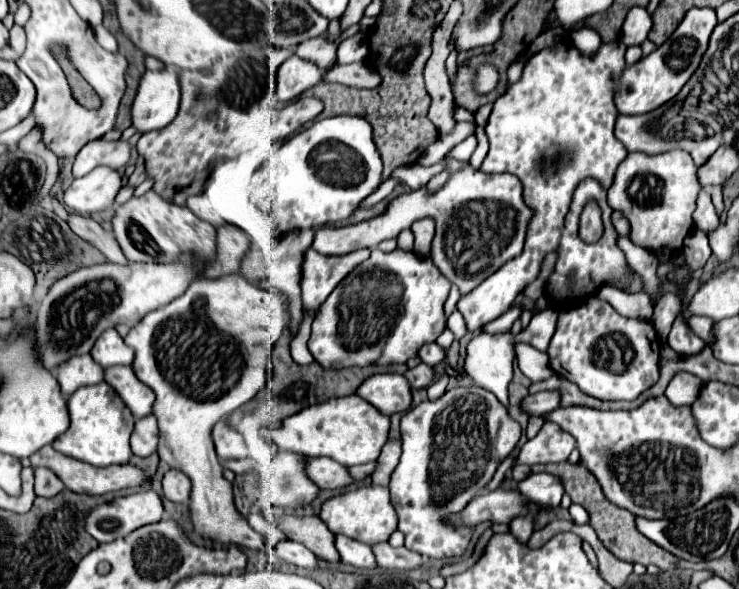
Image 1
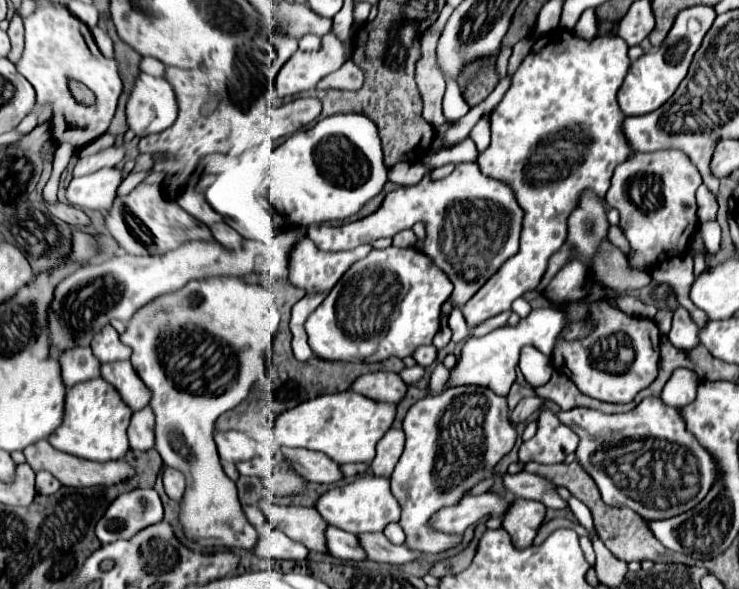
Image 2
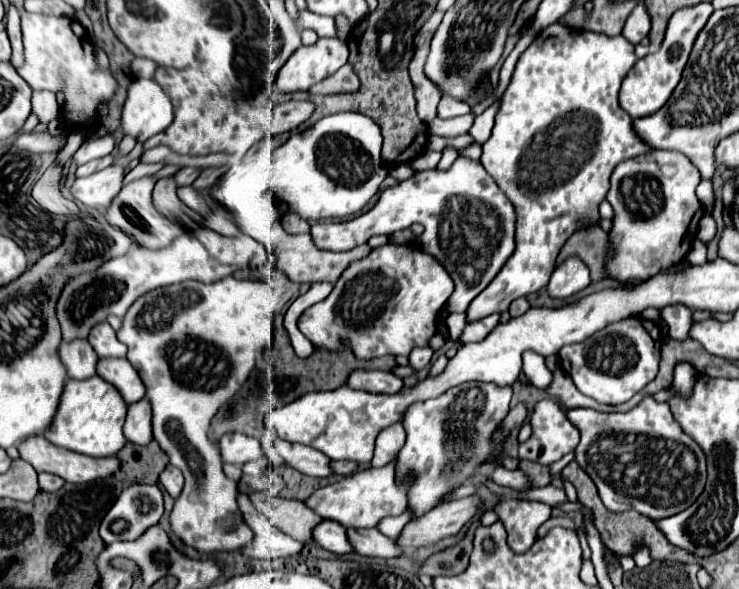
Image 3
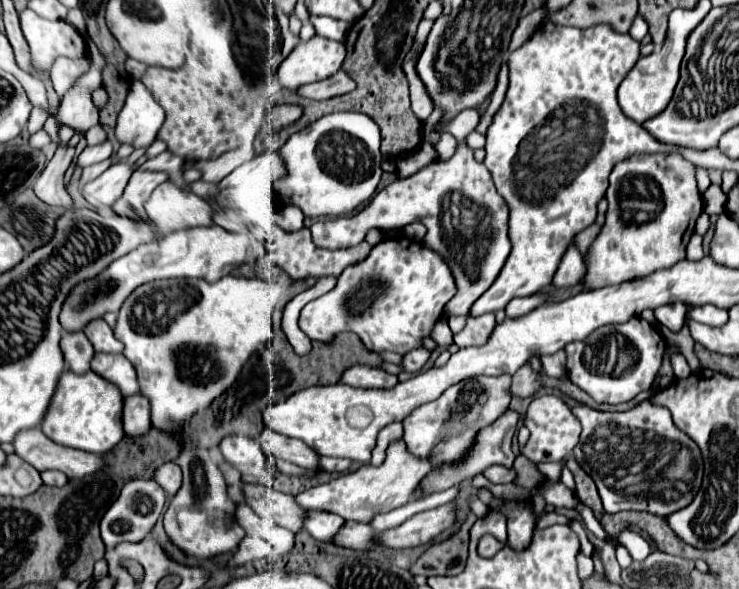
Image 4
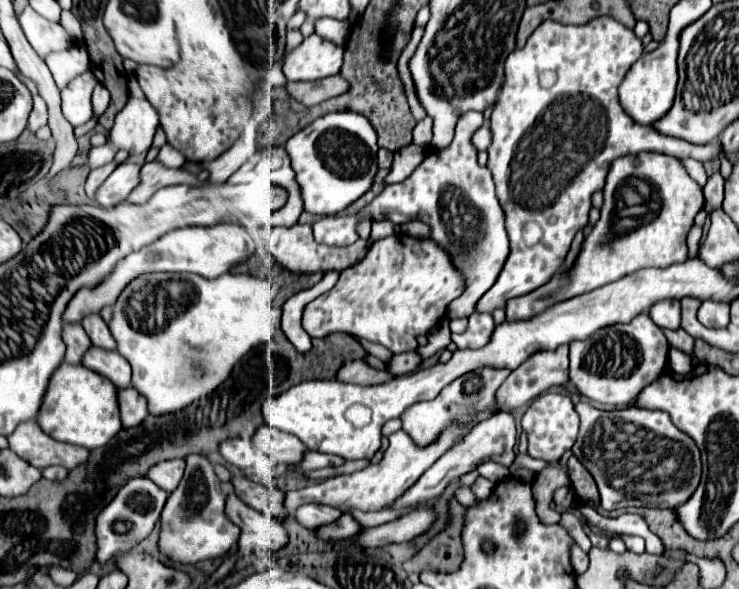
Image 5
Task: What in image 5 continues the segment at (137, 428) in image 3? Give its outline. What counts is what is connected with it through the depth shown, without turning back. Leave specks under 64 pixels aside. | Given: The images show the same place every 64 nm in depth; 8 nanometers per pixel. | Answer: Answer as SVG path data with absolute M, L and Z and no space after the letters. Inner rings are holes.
M134 388L118 390L118 406L120 406L120 418L124 428L136 428L148 416L146 398Z

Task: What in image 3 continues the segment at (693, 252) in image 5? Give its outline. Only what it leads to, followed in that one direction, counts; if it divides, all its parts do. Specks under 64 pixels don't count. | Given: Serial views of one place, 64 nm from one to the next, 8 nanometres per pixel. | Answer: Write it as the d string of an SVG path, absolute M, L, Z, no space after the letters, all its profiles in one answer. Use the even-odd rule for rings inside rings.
M694 239L686 259L693 265L702 265L707 262L707 247L699 239Z

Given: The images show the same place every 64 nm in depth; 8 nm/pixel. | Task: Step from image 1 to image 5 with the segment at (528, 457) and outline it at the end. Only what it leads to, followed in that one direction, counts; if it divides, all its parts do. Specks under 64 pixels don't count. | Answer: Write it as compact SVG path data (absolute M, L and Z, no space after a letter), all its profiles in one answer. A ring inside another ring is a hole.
M546 392L546 394L540 394L536 400L532 400L526 414L522 416L522 428L528 434L528 456L540 458L546 462L558 462L562 454L574 446L578 428L580 428L580 420L572 406L570 396Z

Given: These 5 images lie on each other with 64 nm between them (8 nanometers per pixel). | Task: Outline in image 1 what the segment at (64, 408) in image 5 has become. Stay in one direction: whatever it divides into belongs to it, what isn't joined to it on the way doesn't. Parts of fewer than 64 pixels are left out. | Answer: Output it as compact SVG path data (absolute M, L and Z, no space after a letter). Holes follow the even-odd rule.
M100 382L98 386L86 386L86 390L78 390L78 394L72 394L68 398L68 412L70 430L62 434L58 442L54 442L54 450L98 468L130 462L130 436L134 430L134 416L106 382Z

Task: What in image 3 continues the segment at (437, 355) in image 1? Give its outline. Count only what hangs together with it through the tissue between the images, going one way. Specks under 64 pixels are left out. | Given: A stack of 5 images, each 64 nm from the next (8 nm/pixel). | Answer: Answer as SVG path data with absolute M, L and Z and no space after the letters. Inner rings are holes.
M430 346L414 348L414 350L410 352L410 366L412 366L414 370L422 370L424 366L428 366L428 364L430 364L432 354L434 354L434 350L432 350Z

